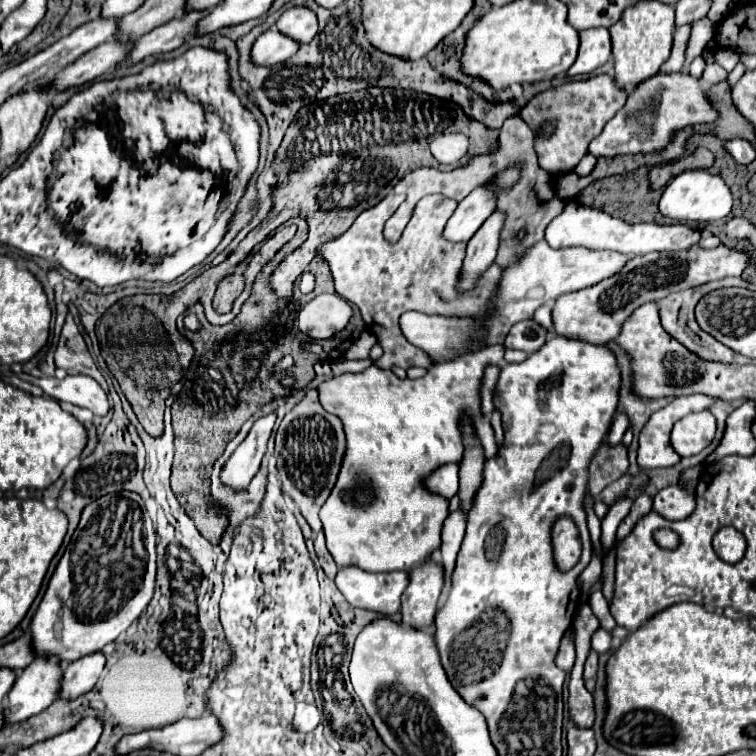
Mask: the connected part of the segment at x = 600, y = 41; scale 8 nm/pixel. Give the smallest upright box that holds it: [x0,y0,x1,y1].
[565,28,611,78]

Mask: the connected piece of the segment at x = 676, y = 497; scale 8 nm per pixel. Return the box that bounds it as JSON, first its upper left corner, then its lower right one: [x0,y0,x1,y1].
[653,486,696,520]

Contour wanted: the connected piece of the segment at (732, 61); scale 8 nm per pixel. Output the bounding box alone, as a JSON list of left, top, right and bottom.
[715,48,739,72]

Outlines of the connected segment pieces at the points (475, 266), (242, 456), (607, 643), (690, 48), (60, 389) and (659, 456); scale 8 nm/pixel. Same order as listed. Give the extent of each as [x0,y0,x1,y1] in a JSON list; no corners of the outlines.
[[461,210,505,290],[219,410,277,492],[591,628,611,654],[683,18,713,71],[35,376,111,424],[637,394,715,470]]

